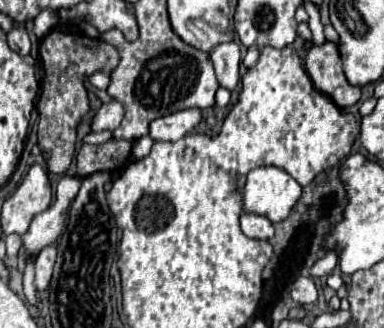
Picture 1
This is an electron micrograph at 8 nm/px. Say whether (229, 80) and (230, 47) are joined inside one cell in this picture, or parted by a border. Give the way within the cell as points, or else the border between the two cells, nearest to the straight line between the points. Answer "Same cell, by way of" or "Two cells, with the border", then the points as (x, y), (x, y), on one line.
Same cell, by way of (231, 64)

